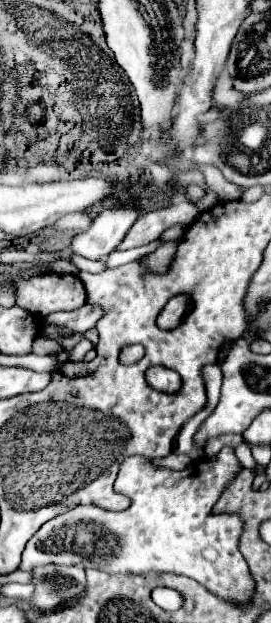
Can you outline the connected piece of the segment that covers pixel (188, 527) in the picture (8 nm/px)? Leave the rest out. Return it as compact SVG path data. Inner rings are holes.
M223 447L215 459L193 461L187 469L175 471L167 467L153 465L143 455L131 455L119 467L115 479L115 491L127 495L133 503L125 511L105 511L95 505L77 505L39 527L39 531L29 539L21 569L31 571L35 565L81 565L83 569L99 569L109 573L175 573L190 577L205 585L211 593L219 595L225 601L245 603L253 593L253 579L249 575L247 563L238 549L239 539L243 533L243 519L239 513L213 513L213 505L221 497L221 491L235 479L243 467L239 465L231 447Z

